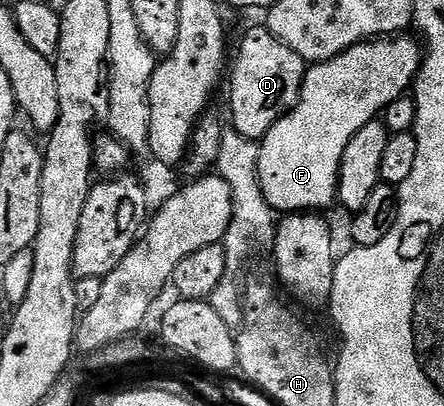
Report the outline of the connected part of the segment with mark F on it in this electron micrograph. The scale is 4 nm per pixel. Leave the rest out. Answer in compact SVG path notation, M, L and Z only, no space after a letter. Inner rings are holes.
M400 33L394 37L384 37L381 39L369 39L366 43L358 43L349 49L345 49L337 57L333 57L324 63L317 63L308 66L307 76L303 78L303 88L299 94L299 99L295 102L292 111L282 115L273 125L273 129L269 129L269 133L264 135L261 140L259 149L259 184L263 190L265 201L269 201L269 205L276 213L319 213L330 203L334 204L337 199L337 188L339 185L339 166L341 165L341 157L345 153L345 145L349 145L349 141L357 133L357 129L365 129L365 125L376 122L382 116L386 107L393 105L393 101L397 101L403 94L412 90L415 82L415 75L419 71L419 65L423 61L423 51L418 38L410 39L410 34Z

